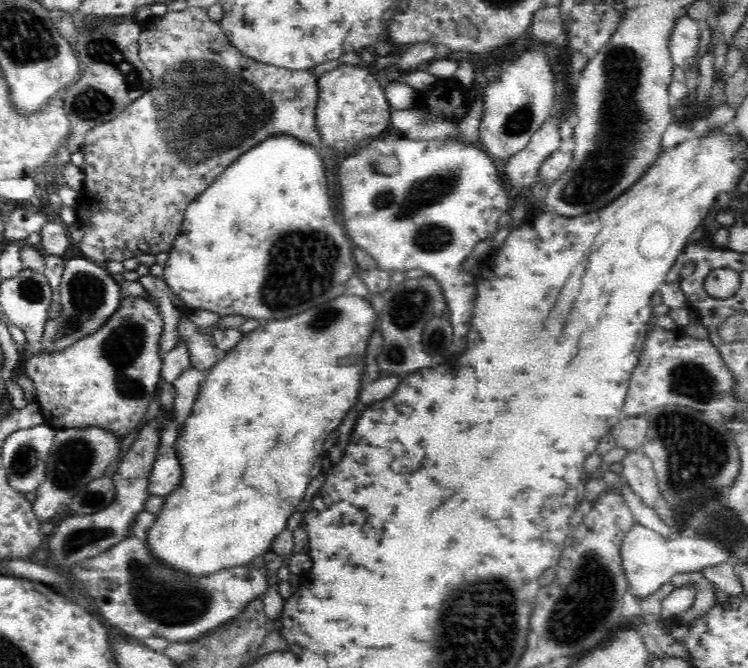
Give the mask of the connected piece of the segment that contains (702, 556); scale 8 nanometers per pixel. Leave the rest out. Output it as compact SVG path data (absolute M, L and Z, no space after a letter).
M635 523L630 532L626 533L622 541L621 556L629 591L638 601L652 596L678 572L698 572L731 561L728 543L720 543L712 536L684 534L666 539L639 523Z

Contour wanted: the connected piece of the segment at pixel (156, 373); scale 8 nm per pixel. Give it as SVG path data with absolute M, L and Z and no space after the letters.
M136 298L132 306L118 306L118 310L92 334L88 336L82 336L82 340L78 340L76 344L70 344L66 350L60 350L60 352L44 352L41 351L30 357L25 361L24 368L26 368L26 376L33 380L36 394L36 402L39 403L42 414L44 415L45 422L53 426L55 429L66 429L66 428L76 428L78 427L88 427L88 426L101 426L110 432L113 432L117 438L125 438L127 434L130 434L138 423L142 420L148 406L152 399L158 396L159 385L161 380L161 366L162 366L162 356L159 355L159 340L161 332L163 331L163 316L159 312L158 306L150 303L144 298Z

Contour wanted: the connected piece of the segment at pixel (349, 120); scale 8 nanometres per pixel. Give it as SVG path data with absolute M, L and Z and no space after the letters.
M342 63L326 71L319 81L318 106L316 106L316 127L324 141L325 148L346 152L354 150L363 141L378 140L385 135L390 122L391 106L381 85L373 74L362 66Z

